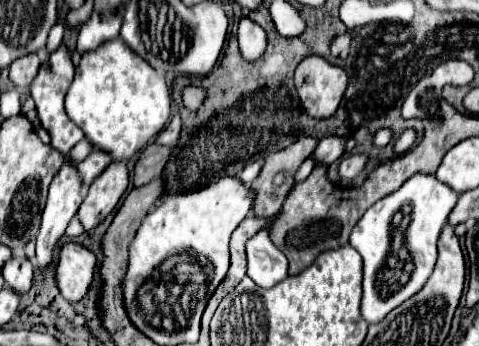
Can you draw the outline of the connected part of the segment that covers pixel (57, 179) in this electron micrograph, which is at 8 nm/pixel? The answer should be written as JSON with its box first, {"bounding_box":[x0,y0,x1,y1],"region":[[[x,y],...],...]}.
{"bounding_box":[36,156,84,268],"region":[[[66,156],[64,158],[64,166],[58,170],[58,174],[54,176],[54,180],[50,184],[46,208],[42,212],[42,224],[40,224],[40,232],[38,232],[38,238],[36,238],[36,260],[38,260],[40,268],[44,268],[44,266],[50,264],[52,250],[54,250],[58,238],[64,234],[64,228],[68,226],[70,218],[78,212],[82,200],[84,200],[84,182],[82,182],[82,176],[78,174],[76,166]]]}

